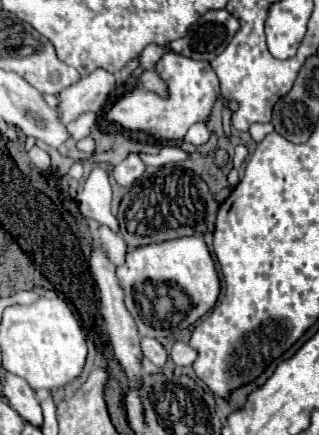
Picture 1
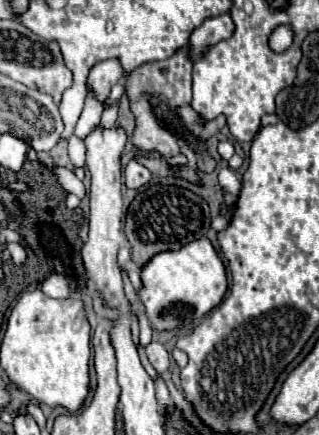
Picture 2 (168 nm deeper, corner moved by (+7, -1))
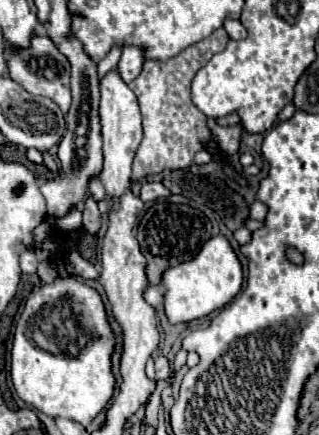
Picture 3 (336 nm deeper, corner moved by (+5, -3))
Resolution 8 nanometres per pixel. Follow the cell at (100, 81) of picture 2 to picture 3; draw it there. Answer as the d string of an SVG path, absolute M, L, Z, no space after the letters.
M125 47L117 63L117 73L125 83L131 83L143 67L143 51L139 47Z

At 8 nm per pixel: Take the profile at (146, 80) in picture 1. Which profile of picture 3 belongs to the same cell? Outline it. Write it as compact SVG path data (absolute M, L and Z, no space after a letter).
M209 117L209 119L207 119L207 127L211 129L213 137L217 139L219 147L221 147L225 153L237 153L237 149L239 149L239 139L241 139L241 125L221 127L221 125L217 125L217 123Z

